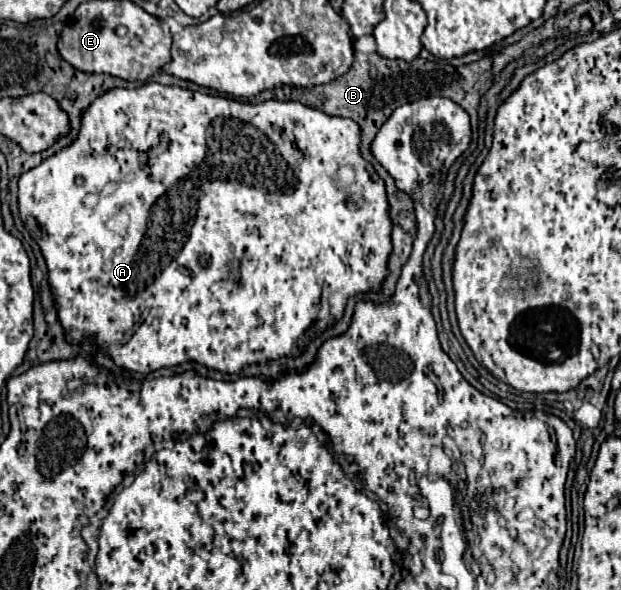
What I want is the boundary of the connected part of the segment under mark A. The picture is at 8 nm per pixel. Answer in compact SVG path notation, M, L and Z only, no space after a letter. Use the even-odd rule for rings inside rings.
M147 82L137 88L107 90L107 94L101 94L87 106L87 110L83 110L77 138L61 152L45 158L39 166L23 172L19 178L19 212L35 218L37 228L43 234L37 244L47 262L47 280L61 326L79 330L91 344L111 356L115 366L141 374L183 362L197 362L209 370L235 374L249 364L265 364L281 356L299 356L309 340L317 338L315 332L319 320L325 320L325 324L331 326L343 316L351 296L379 292L383 280L389 276L391 216L387 214L387 192L385 186L379 184L379 180L373 180L367 172L367 160L359 154L359 142L361 130L355 120L329 116L321 110L303 106L301 102L267 100L263 104L247 104L179 86L161 86L157 82ZM347 164L353 168L353 180L341 182L337 172ZM215 176L221 184L203 184L203 180L215 180ZM371 190L381 192L381 196L369 196ZM87 196L95 196L95 204L89 204Z

